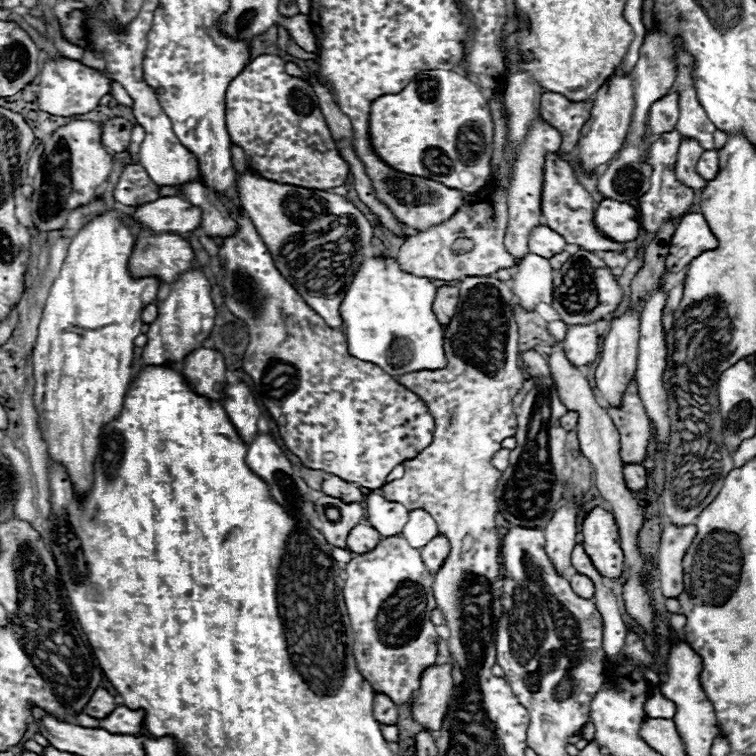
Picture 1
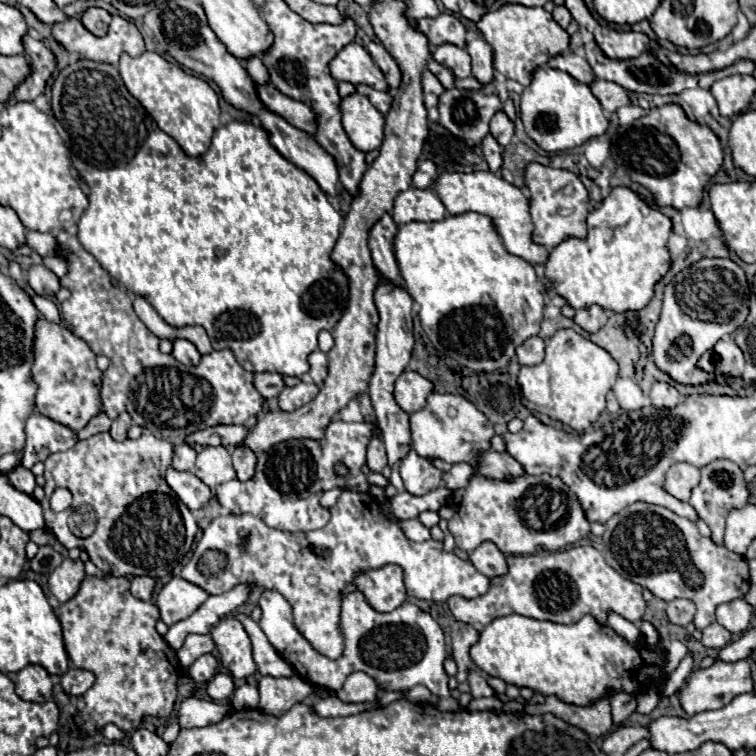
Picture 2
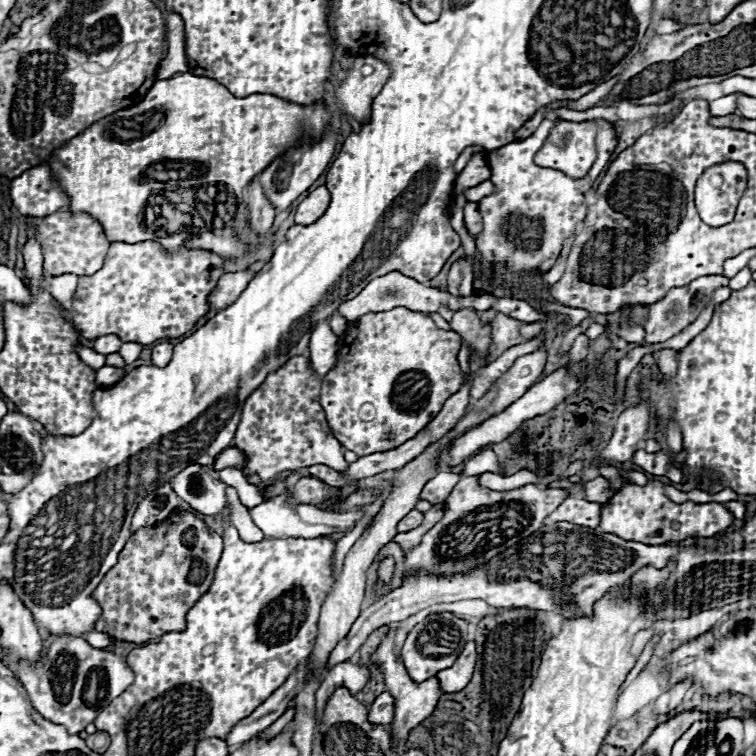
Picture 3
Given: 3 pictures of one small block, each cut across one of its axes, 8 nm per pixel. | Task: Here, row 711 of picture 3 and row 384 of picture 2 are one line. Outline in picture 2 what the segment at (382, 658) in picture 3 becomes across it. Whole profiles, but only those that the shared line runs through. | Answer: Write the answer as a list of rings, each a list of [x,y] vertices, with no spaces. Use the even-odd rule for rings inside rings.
[[[404,370],[400,374],[400,378],[396,380],[396,388],[394,388],[394,398],[398,402],[398,406],[412,414],[416,410],[422,410],[426,406],[426,398],[428,394],[434,392],[434,384],[420,376],[418,372],[412,370]]]

